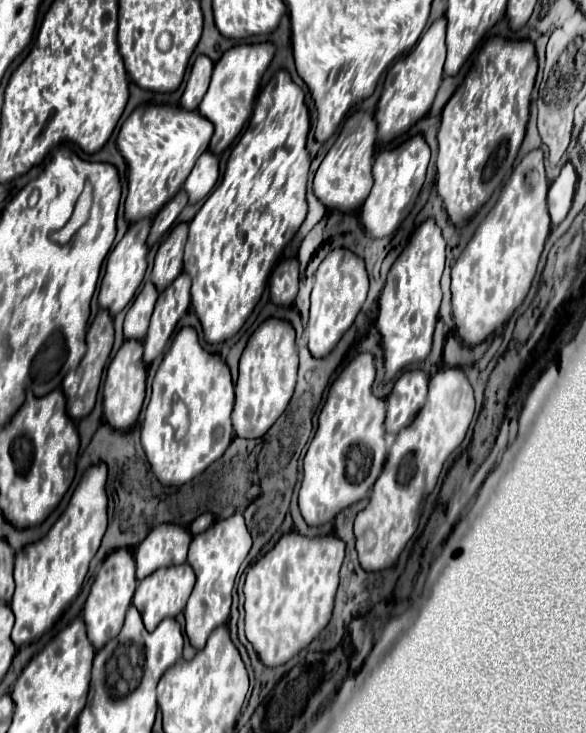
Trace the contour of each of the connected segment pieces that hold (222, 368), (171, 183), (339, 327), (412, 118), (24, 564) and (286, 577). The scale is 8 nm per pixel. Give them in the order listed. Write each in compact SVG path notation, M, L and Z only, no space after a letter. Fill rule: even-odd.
M183 327L169 351L165 353L159 371L153 381L153 395L145 411L145 421L141 427L141 445L147 453L155 477L165 485L183 485L193 477L203 473L213 461L217 461L233 441L231 411L235 395L229 367L221 361L219 355L207 353L197 339L193 327ZM177 395L191 413L191 429L185 439L177 441L171 435L171 425L165 417L171 413L171 397Z
M141 105L123 123L117 147L129 165L129 193L125 199L125 219L135 223L155 217L183 187L197 159L207 151L213 123L197 111L181 111L171 105Z
M335 249L327 255L327 259L319 265L315 273L315 285L311 291L311 313L307 325L309 351L313 357L321 359L333 351L343 333L353 325L357 313L361 311L367 297L367 271L363 259L353 255L347 249Z
M441 17L437 19L417 41L417 45L407 53L407 57L401 57L385 77L383 93L375 111L375 119L379 125L377 139L379 145L391 143L397 137L405 135L419 119L423 119L437 95L437 89L443 79L443 63L445 63L445 29L447 29L447 19Z
M103 463L87 469L65 513L51 527L51 531L41 541L23 547L15 555L17 587L15 587L15 595L11 601L11 609L15 613L13 643L17 647L21 643L39 639L77 597L83 585L83 579L87 575L89 563L95 557L101 545L101 537L107 529L105 481L107 481L107 471Z
M295 531L283 535L245 577L245 635L261 663L277 667L305 649L329 623L339 585L345 543L335 535L307 539Z

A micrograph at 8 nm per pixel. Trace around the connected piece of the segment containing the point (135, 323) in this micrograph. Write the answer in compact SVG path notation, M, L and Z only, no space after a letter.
M145 283L137 299L133 301L131 309L125 315L125 339L137 339L143 341L147 335L149 319L157 301L157 289L153 283Z

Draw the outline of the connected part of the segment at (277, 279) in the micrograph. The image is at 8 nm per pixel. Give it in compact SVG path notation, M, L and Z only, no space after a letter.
M297 259L281 261L269 281L271 289L271 301L281 307L291 307L297 291L299 291L299 263Z

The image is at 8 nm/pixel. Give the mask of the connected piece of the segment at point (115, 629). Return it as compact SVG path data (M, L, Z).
M113 551L105 563L101 565L93 585L91 585L91 593L85 601L85 607L83 607L83 621L87 625L87 637L91 641L91 645L99 651L109 639L117 637L121 627L123 627L123 621L125 621L125 613L131 605L131 599L133 599L133 593L135 593L135 587L137 587L137 579L135 579L135 559L131 555L131 551Z

